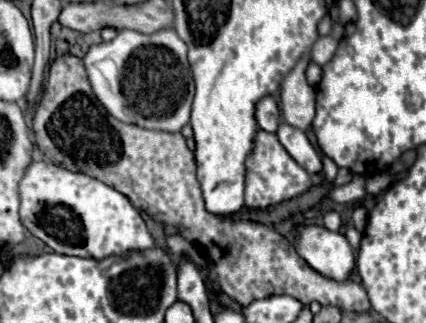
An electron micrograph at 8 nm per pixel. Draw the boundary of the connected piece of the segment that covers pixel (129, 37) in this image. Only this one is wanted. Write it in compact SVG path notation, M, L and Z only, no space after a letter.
M172 27L156 31L152 35L122 29L112 41L92 45L82 61L94 95L112 117L120 119L122 123L132 123L144 129L180 133L182 127L190 123L190 105L194 99L194 79L186 59L186 51L188 51L186 43L176 35Z

